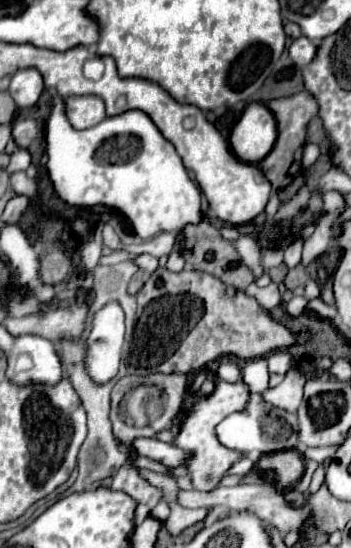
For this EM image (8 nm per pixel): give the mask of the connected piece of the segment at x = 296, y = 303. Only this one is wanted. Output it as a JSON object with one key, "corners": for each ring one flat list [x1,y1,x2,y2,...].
{"corners":[[293,296,289,302,287,302,287,312,291,314,291,316,299,316,299,314,303,314,303,310,307,308,307,298,305,296]]}

